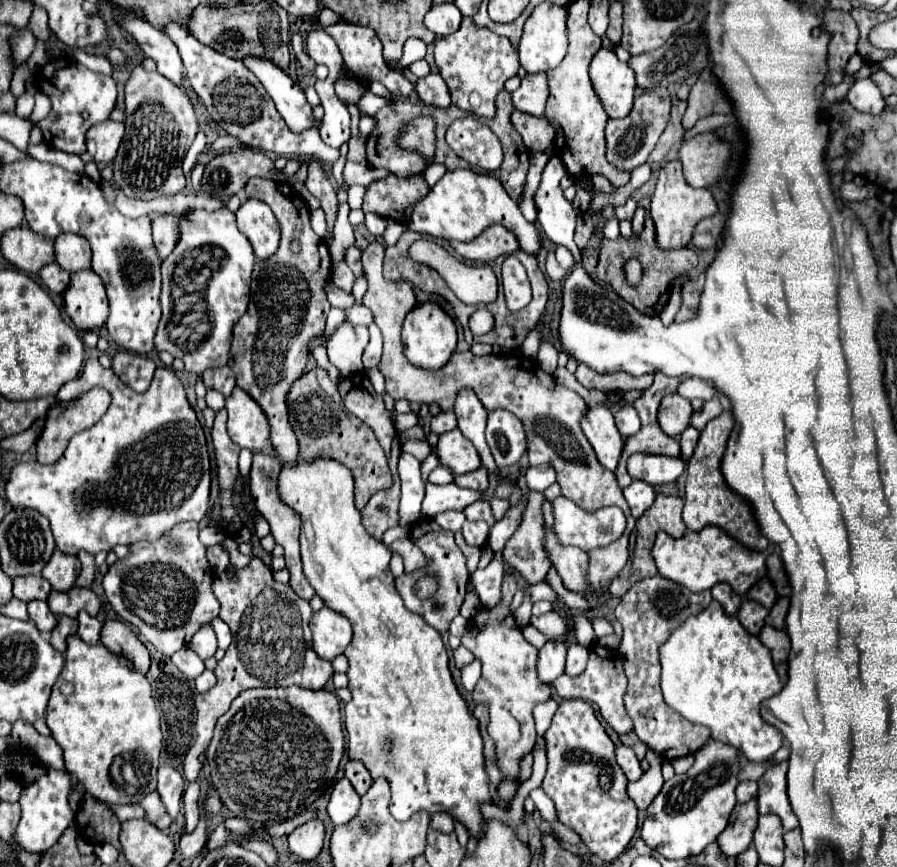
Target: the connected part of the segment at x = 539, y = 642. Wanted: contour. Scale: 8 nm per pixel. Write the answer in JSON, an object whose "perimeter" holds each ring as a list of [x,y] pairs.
{"perimeter":[[[528,625],[522,629],[522,633],[525,639],[534,645],[538,650],[541,649],[548,641],[547,638],[532,625]]]}

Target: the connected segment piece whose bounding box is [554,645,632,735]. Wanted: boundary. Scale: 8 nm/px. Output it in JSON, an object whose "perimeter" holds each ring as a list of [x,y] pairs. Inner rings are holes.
{"perimeter":[[[592,647],[590,649],[590,659],[588,659],[588,667],[582,675],[578,677],[568,677],[568,675],[560,675],[554,681],[554,689],[562,699],[584,699],[588,703],[598,705],[600,715],[612,725],[612,729],[616,733],[628,733],[632,729],[632,721],[624,709],[624,693],[626,693],[626,675],[622,669],[622,655],[618,651],[606,649],[606,647]]]}

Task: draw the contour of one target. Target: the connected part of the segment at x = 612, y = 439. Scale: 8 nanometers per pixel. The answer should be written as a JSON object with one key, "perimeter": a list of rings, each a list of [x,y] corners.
{"perimeter":[[[598,405],[588,411],[580,425],[586,439],[594,447],[600,465],[608,471],[614,471],[624,449],[624,437],[618,433],[614,425],[612,411],[606,405]]]}

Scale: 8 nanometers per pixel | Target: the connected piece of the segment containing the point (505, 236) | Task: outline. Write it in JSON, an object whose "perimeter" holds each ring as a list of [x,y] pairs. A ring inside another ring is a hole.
{"perimeter":[[[500,224],[492,225],[490,229],[486,229],[486,233],[482,233],[482,237],[476,237],[474,241],[450,241],[450,247],[454,247],[454,251],[460,253],[466,261],[478,263],[492,261],[500,255],[510,255],[516,251],[516,246],[519,246],[519,243],[514,233]]]}

